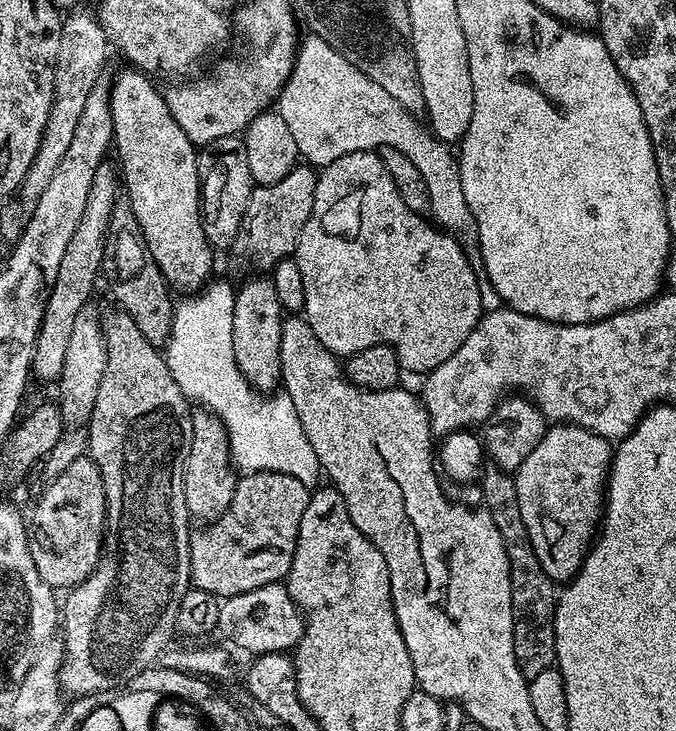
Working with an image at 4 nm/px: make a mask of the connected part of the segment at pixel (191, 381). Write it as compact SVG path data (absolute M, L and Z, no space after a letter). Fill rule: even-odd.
M215 280L203 290L185 295L184 301L175 305L172 329L162 348L170 374L189 401L196 403L197 400L201 409L212 412L224 424L228 432L231 463L241 473L290 474L303 484L315 485L315 480L321 479L322 469L318 454L314 454L314 446L310 446L310 438L306 438L306 430L302 430L298 410L294 410L294 402L290 402L286 394L280 394L280 404L266 402L264 396L257 392L242 374L234 358L236 288L224 280ZM272 406L280 406L282 422L270 422L270 426L280 426L282 434L270 432L268 436L266 432L260 432L260 422L256 422L256 416L268 416L266 410L272 410Z

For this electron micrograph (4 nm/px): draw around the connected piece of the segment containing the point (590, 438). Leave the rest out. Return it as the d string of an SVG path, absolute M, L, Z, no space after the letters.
M556 422L545 431L538 446L530 450L526 462L514 474L522 522L526 522L542 570L554 582L571 580L584 565L588 549L594 543L592 523L602 516L613 451L609 441L593 436L590 430Z

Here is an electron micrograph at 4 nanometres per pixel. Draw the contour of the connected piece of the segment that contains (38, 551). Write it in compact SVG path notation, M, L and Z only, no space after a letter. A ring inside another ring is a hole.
M83 454L76 458L58 478L47 481L44 493L36 504L32 516L30 512L30 535L28 545L38 566L38 574L53 590L71 590L75 584L81 584L96 569L100 561L100 551L104 549L104 523L108 517L106 510L106 490L102 486L102 474L92 457Z

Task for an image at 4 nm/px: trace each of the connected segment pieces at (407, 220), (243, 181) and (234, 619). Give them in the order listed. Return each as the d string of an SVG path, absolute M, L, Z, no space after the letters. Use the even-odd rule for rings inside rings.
M355 152L346 154L319 169L312 213L306 226L302 226L302 234L298 238L294 253L298 271L302 273L302 290L306 290L306 302L302 316L308 321L310 330L314 330L318 342L322 342L322 346L326 346L326 350L330 350L338 358L347 358L375 344L388 344L398 354L398 362L405 373L427 374L433 372L438 366L442 366L442 362L446 362L446 358L450 358L450 354L454 354L454 350L458 350L458 346L462 346L462 342L466 342L466 338L476 329L476 323L480 321L482 315L482 308L479 308L481 277L478 272L478 277L476 277L476 272L472 269L472 264L468 261L463 246L456 241L459 239L455 235L441 230L431 219L423 220L404 201L404 196L400 193L400 188L396 185L391 170L384 165L384 160L380 156L383 155L376 152Z
M239 135L218 138L203 145L197 155L198 174L200 175L200 199L204 218L204 233L213 249L231 249L232 241L240 230L240 223L248 209L252 197L252 175L246 146Z
M283 583L258 586L246 594L229 596L220 606L219 635L229 640L229 645L237 644L244 652L263 654L295 649L296 643L304 633L304 613L288 596ZM232 643L232 644L231 644Z

